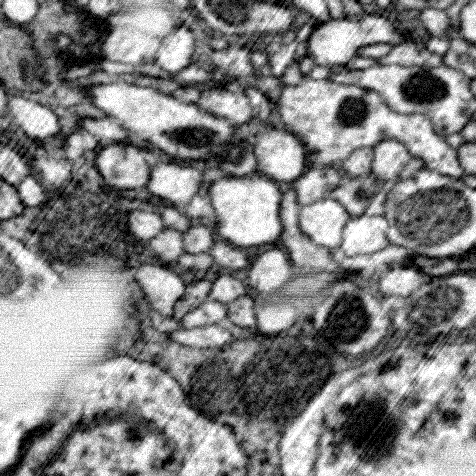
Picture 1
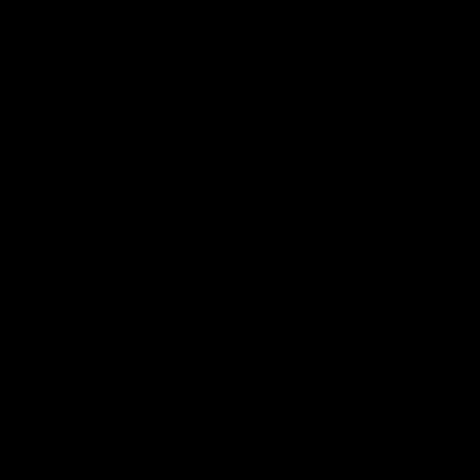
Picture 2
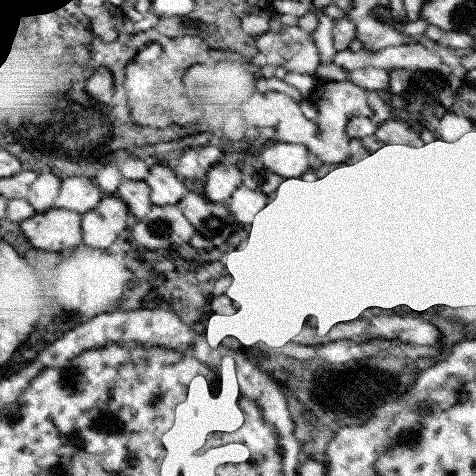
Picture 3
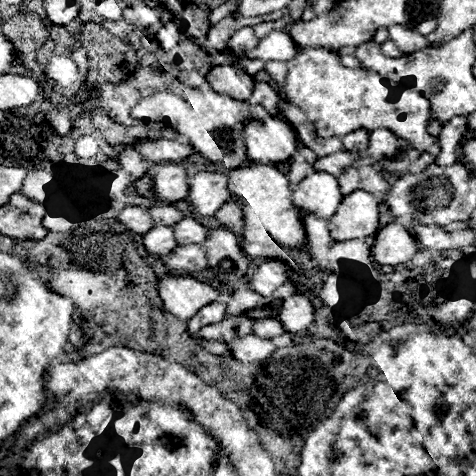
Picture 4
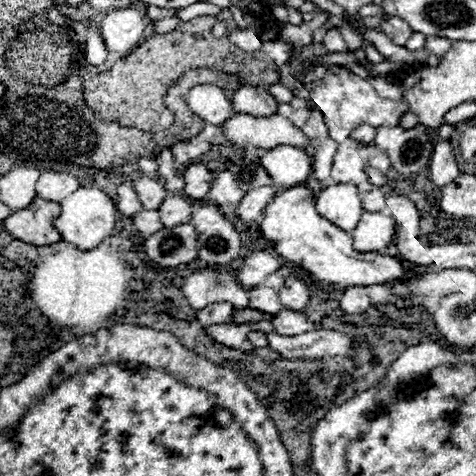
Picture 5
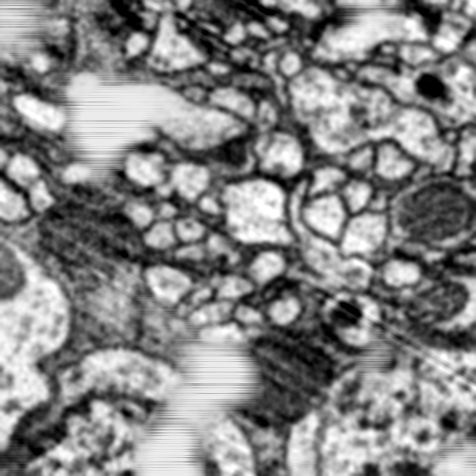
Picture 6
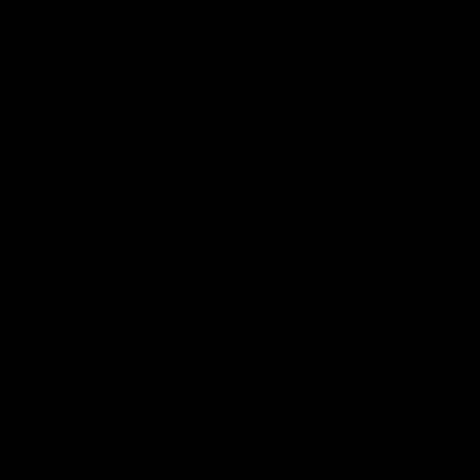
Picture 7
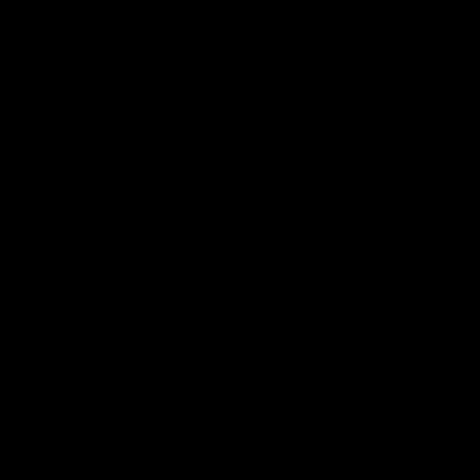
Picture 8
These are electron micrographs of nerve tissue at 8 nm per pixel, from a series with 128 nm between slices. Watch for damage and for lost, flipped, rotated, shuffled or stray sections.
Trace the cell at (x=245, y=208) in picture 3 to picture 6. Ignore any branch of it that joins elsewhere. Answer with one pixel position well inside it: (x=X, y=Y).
(x=192, y=180)

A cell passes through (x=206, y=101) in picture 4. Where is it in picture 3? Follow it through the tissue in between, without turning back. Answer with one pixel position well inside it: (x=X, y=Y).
(x=282, y=109)

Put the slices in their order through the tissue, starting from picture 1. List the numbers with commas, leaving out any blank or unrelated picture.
1, 6, 4, 5, 3

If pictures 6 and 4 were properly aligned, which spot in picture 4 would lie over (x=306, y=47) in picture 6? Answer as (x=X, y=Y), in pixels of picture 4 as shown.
(x=297, y=33)

